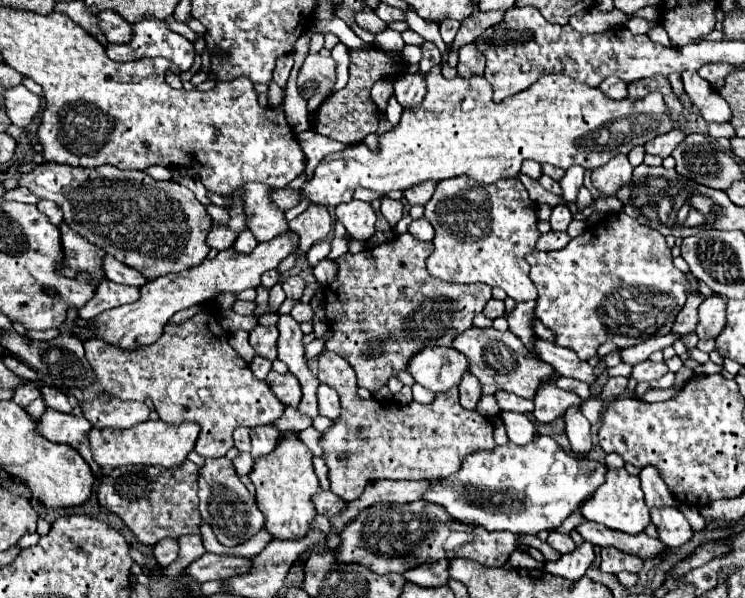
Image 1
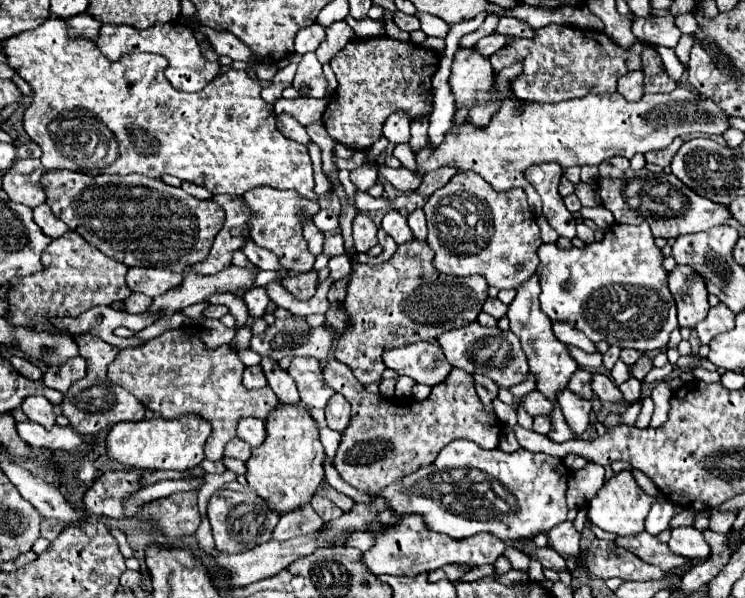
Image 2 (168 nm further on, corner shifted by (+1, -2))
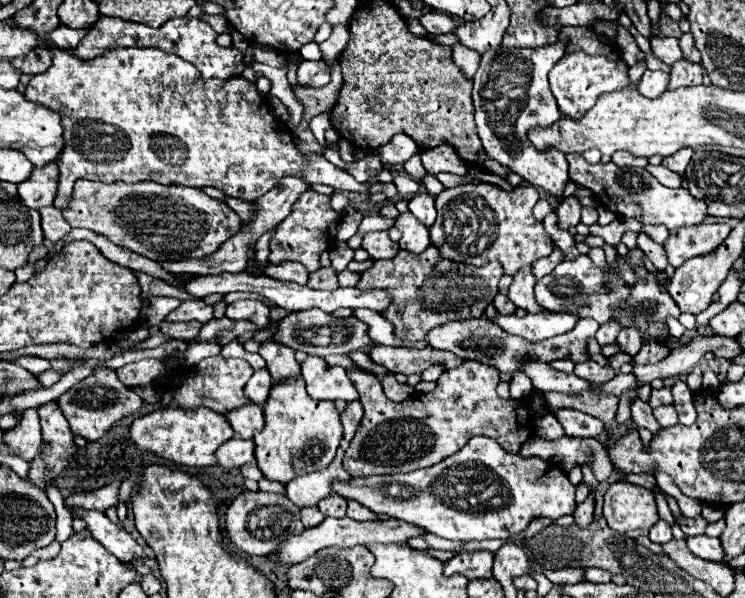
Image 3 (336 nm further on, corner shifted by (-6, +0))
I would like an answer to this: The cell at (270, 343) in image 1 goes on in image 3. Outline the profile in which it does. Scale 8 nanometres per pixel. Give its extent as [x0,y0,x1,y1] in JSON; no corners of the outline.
[273,309,373,357]

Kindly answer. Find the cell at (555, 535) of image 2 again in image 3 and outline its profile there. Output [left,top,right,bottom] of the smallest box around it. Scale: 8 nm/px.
[575,497,595,527]

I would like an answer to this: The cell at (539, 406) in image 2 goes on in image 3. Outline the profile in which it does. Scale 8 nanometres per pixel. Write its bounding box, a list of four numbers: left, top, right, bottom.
[555,411,603,437]

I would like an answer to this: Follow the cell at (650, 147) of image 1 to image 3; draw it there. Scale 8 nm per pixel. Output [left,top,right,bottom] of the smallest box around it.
[661,149,693,175]

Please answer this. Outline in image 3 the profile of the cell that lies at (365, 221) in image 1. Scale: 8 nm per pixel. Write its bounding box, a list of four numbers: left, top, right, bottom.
[361,231,401,261]

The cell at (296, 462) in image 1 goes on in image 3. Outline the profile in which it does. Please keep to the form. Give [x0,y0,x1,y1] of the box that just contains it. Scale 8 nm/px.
[253,375,343,483]

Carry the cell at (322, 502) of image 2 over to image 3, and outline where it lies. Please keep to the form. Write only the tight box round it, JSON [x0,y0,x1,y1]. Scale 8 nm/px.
[317,493,347,517]

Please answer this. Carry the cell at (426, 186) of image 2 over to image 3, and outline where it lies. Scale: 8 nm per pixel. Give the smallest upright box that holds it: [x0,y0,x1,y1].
[453,43,481,77]

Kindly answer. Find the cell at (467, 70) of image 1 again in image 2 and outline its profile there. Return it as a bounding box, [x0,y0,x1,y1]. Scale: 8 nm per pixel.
[476,35,508,57]

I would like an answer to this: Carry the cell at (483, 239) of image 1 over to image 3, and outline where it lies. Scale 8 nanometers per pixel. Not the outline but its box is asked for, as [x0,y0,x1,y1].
[429,183,553,275]

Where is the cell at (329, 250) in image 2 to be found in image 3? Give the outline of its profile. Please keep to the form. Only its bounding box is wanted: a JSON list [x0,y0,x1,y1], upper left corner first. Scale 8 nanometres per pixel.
[359,215,397,233]

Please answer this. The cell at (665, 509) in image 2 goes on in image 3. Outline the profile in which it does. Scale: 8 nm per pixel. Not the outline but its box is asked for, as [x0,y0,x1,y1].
[647,519,671,543]

